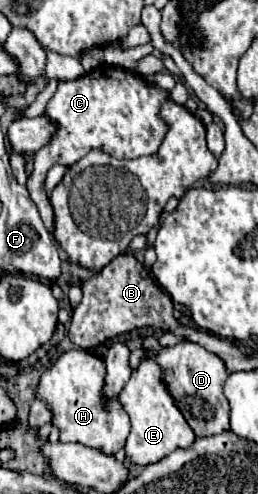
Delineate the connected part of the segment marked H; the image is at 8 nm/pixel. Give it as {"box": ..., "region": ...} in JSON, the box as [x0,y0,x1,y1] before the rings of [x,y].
{"box":[35,349,131,453],"region":[[[73,349],[63,353],[39,379],[35,387],[35,397],[47,403],[53,413],[53,427],[59,429],[59,441],[63,443],[83,443],[85,447],[99,449],[103,453],[117,453],[125,447],[131,423],[123,405],[117,399],[103,397],[105,387],[105,363],[83,351]]]}

